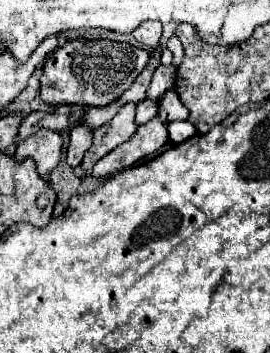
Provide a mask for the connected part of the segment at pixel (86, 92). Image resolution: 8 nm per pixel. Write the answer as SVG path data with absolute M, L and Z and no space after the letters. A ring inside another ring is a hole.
M107 39L67 41L63 47L57 47L43 65L43 75L39 79L41 99L49 105L81 103L87 107L105 107L131 87L137 73L143 71L147 61L149 51L143 51L129 43Z

